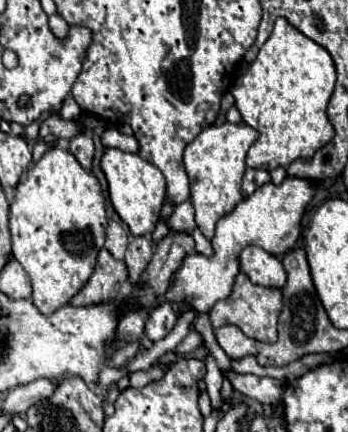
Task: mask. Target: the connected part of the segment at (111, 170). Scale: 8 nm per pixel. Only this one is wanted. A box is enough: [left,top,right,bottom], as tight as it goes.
[100,148,166,236]

